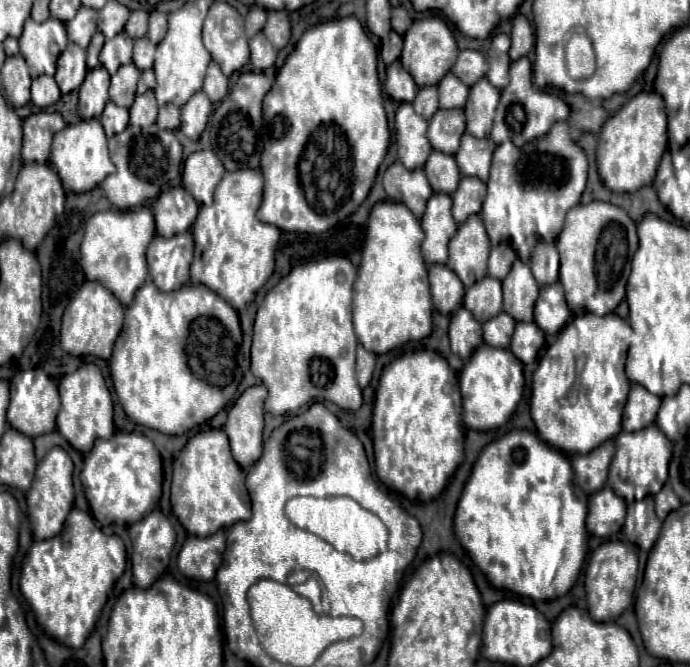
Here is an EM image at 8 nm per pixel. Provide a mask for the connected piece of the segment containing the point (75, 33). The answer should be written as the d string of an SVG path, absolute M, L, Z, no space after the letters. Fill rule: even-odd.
M82 6L82 8L78 10L78 14L66 24L70 42L74 42L74 44L86 48L86 46L90 44L92 34L96 32L96 22L98 22L98 10Z

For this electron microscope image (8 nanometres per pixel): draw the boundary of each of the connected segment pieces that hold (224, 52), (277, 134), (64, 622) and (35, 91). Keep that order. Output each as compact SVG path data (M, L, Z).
M214 2L210 6L208 18L204 22L204 46L210 50L212 60L222 66L226 76L240 70L250 58L248 38L242 26L244 18L230 4Z
M354 16L316 24L302 34L294 52L286 58L284 66L278 70L278 76L276 76L276 82L274 82L270 94L266 94L266 98L264 98L264 122L268 128L268 140L264 144L262 162L260 162L260 170L264 174L264 200L258 210L258 218L262 222L274 224L286 232L312 232L312 234L326 232L332 226L336 226L338 222L342 222L344 218L348 218L366 200L366 196L372 188L372 182L376 178L378 166L384 160L388 144L390 144L390 130L388 130L388 120L386 120L386 112L382 106L382 88L380 88L378 72L376 72L376 62L378 62L378 52L376 52L372 40L366 36L358 18L354 18Z
M74 508L72 514L68 514L64 532L58 534L58 538L36 540L30 546L20 578L20 590L32 606L38 624L48 636L70 648L82 648L94 630L110 588L126 568L122 538L106 536L94 526L91 514Z
M40 76L40 78L34 80L34 86L32 86L32 102L38 108L48 108L58 98L60 98L60 90L58 90L58 84L54 82L52 76Z

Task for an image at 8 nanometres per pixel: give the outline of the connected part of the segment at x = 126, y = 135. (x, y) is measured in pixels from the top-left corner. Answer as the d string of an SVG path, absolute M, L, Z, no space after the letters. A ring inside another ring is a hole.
M128 126L122 134L110 138L110 158L116 166L116 172L102 182L102 190L114 206L126 210L140 206L148 198L156 198L170 186L174 178L180 176L182 146L170 130L160 130L158 126L136 130Z

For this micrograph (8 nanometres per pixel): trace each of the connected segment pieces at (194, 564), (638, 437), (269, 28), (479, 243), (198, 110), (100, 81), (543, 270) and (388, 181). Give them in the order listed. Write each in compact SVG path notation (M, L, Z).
M218 530L212 536L198 538L190 536L182 550L178 552L178 568L184 576L200 582L208 582L214 578L216 568L222 562L222 552L226 546L224 530Z
M650 424L646 430L638 432L622 432L616 438L616 454L610 464L610 478L608 484L618 490L626 498L628 504L640 502L646 496L654 496L660 492L668 478L668 462L672 454L672 442L662 434L656 424Z
M286 10L268 12L268 22L264 26L264 34L266 34L266 38L270 38L270 42L274 44L276 50L282 50L288 44L292 30L290 30L290 20L288 20Z
M470 216L464 224L458 226L456 236L450 240L450 258L446 266L468 288L486 276L488 256L490 240L486 228L478 216Z
M202 92L194 94L194 98L190 98L186 106L182 106L182 126L180 126L182 134L186 134L190 140L198 140L208 124L210 112L212 104L206 98L206 94Z
M98 66L88 70L86 80L80 86L80 102L78 102L78 114L80 118L98 118L108 102L108 86L110 86L110 74L106 68Z
M538 240L532 252L530 268L540 286L550 286L558 282L560 258L556 246L552 242Z
M394 162L384 172L384 190L390 200L406 204L418 220L422 218L426 202L432 196L424 170L406 170L402 162Z

